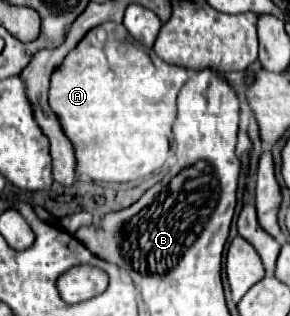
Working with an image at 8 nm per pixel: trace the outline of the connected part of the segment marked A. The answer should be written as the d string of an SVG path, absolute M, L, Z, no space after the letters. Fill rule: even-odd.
M104 23L90 29L52 75L48 97L52 111L64 121L68 139L76 145L78 175L88 175L92 181L126 183L158 171L168 159L168 139L172 139L172 121L176 119L176 95L188 77L190 71L186 67L162 61L152 47L140 45L124 25Z

